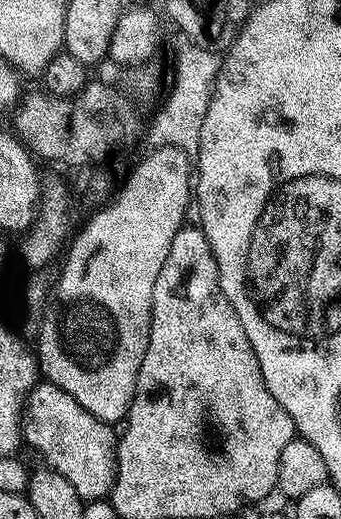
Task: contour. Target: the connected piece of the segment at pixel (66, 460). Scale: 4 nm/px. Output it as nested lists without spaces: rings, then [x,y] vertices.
[[[38,381],[25,400],[21,420],[24,441],[46,458],[48,465],[71,480],[71,488],[82,500],[105,498],[113,489],[117,475],[118,435],[108,422],[100,422],[87,408],[67,396],[54,382]]]

